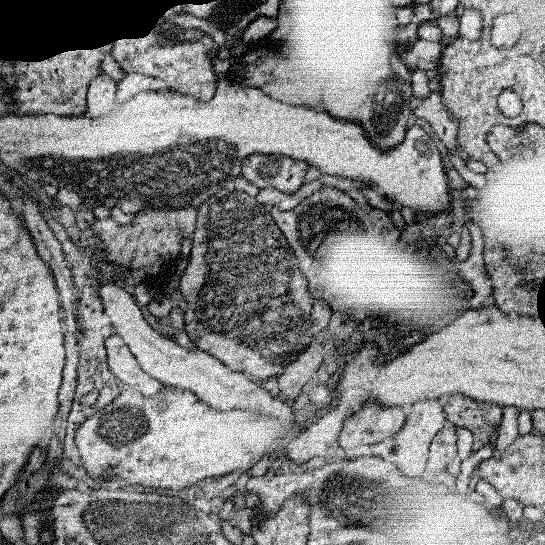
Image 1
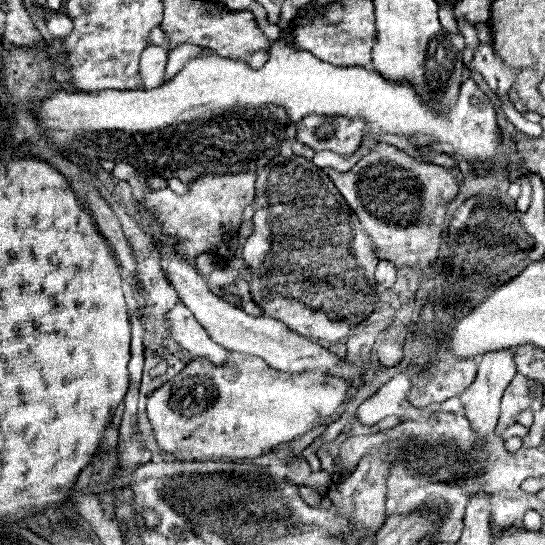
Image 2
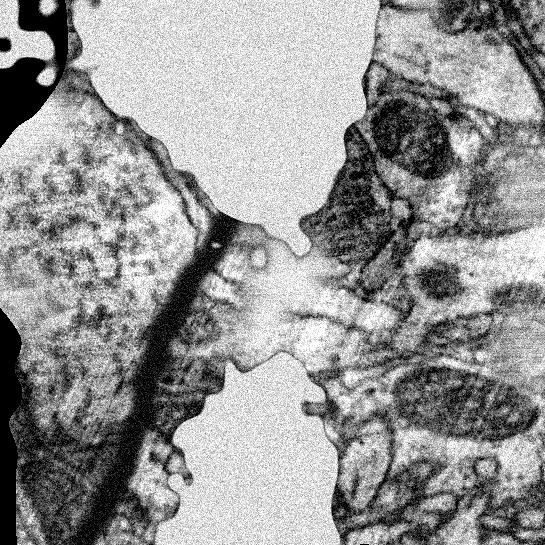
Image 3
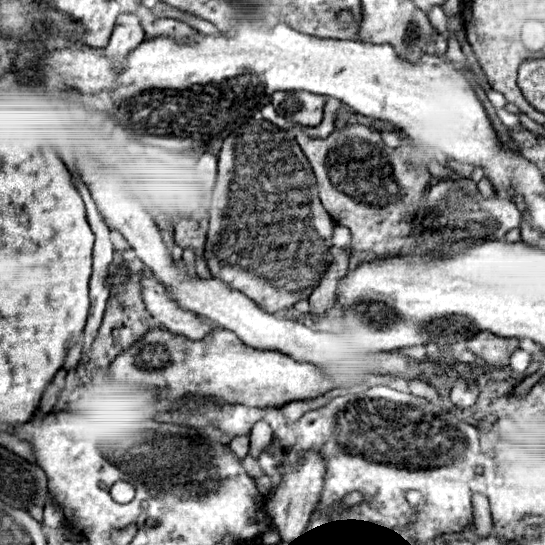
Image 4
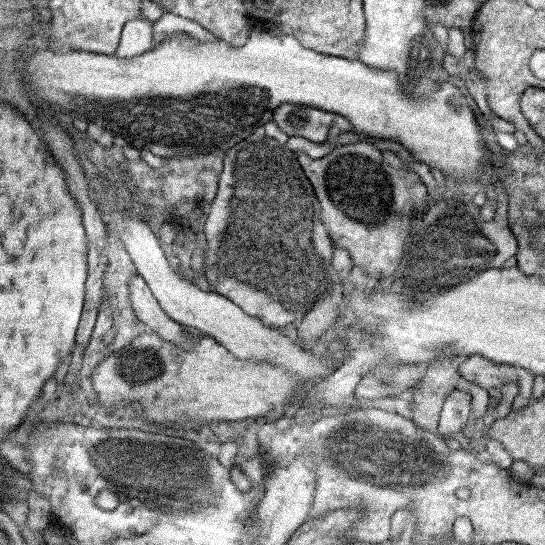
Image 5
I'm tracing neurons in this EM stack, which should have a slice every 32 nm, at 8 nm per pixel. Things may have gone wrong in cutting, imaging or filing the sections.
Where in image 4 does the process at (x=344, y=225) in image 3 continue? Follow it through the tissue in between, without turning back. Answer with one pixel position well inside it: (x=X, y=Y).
(x=269, y=236)

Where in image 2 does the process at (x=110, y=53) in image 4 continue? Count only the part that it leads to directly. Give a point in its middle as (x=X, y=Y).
(x=152, y=64)

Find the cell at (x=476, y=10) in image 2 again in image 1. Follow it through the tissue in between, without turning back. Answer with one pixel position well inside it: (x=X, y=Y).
(x=421, y=56)

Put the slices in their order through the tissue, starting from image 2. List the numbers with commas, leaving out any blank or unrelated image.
2, 1, 5, 3, 4

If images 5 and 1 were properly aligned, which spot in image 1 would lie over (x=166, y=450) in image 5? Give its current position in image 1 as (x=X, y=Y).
(x=154, y=508)

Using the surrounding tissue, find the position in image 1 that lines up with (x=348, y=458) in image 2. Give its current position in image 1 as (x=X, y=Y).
(x=274, y=497)

